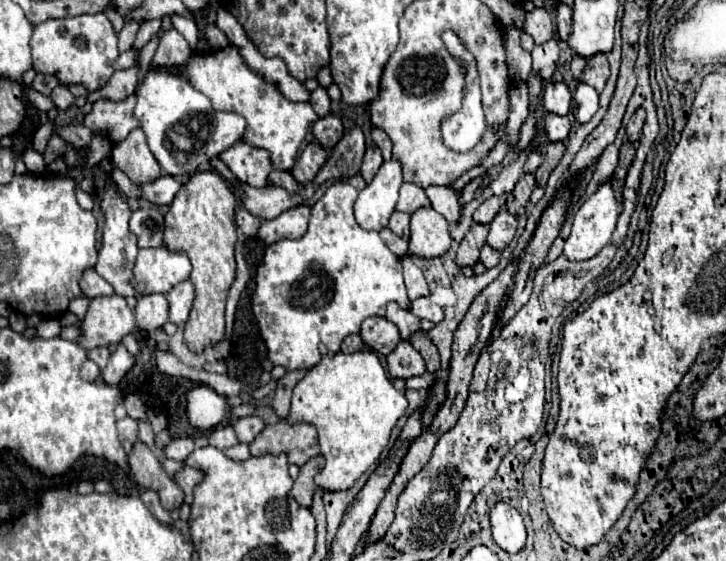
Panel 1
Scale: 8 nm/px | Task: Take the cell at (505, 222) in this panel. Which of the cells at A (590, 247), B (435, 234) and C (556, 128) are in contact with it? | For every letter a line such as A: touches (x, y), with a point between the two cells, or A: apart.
A: apart
B: apart
C: apart

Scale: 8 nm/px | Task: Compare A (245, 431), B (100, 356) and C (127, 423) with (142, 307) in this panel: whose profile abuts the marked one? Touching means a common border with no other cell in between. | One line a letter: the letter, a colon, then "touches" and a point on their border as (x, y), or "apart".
A: apart
B: apart
C: apart

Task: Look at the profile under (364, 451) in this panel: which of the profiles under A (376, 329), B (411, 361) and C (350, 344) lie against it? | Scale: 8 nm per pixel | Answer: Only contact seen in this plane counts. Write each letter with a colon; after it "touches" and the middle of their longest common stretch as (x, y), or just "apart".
A: touches (373, 351)
B: touches (386, 370)
C: touches (353, 352)

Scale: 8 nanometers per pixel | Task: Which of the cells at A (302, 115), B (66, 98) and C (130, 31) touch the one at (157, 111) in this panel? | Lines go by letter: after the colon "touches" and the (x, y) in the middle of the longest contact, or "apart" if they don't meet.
A: touches (206, 96)
B: apart
C: apart

